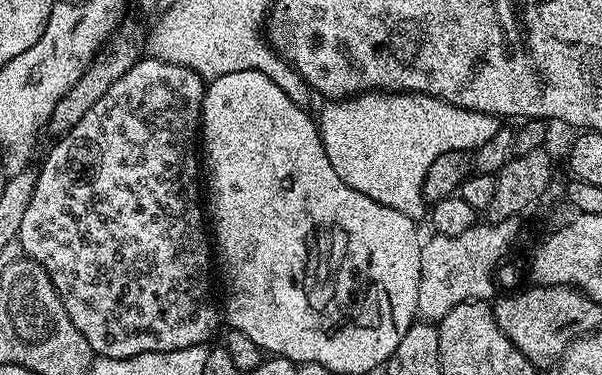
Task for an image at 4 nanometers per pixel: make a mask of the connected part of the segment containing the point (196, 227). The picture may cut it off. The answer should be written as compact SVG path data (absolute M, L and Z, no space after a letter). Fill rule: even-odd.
M150 56L140 57L139 61L125 72L109 88L68 134L62 135L59 142L47 154L43 167L35 174L33 200L29 200L29 208L25 208L25 217L21 219L21 228L17 246L26 257L33 259L49 271L49 280L53 280L53 288L61 296L61 304L65 304L65 312L69 312L69 320L89 340L92 351L101 358L132 358L138 354L149 352L169 352L184 350L190 346L202 346L210 343L219 322L221 326L221 310L218 305L211 306L211 266L213 270L213 246L209 234L203 231L205 226L205 210L199 207L201 202L201 162L197 157L197 135L201 130L203 112L204 79L198 72L187 66L178 66L162 62Z

